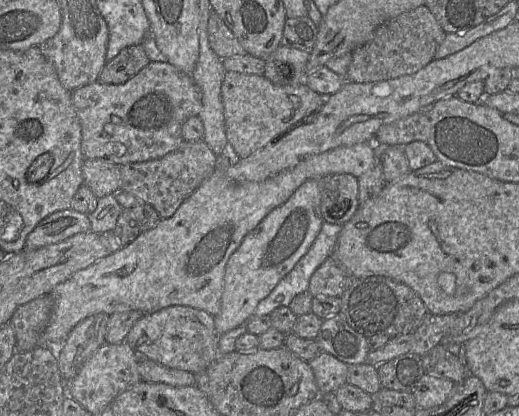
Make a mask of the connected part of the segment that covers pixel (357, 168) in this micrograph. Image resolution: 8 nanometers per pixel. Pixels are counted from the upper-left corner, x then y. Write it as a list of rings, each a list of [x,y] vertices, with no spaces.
[[[372,141],[359,143],[351,146],[340,146],[325,151],[323,153],[307,157],[300,161],[296,166],[260,182],[234,182],[230,180],[225,174],[225,169],[231,163],[218,163],[217,158],[217,166],[215,170],[203,181],[203,183],[196,189],[194,193],[192,193],[190,197],[183,201],[183,203],[179,206],[179,208],[171,217],[164,219],[161,218],[160,221],[153,228],[145,232],[141,232],[141,234],[129,244],[121,247],[119,250],[115,252],[109,253],[108,255],[93,263],[92,265],[77,271],[70,278],[54,287],[54,289],[49,294],[52,300],[52,309],[49,319],[41,335],[41,346],[60,346],[67,338],[69,333],[72,331],[72,329],[78,323],[80,323],[83,319],[87,318],[88,316],[98,313],[106,313],[108,315],[111,315],[117,312],[139,310],[144,314],[148,314],[167,306],[182,305],[204,310],[212,316],[216,316],[221,309],[221,299],[224,287],[225,268],[227,261],[240,246],[244,237],[253,229],[255,229],[269,212],[271,212],[274,208],[285,203],[292,196],[292,194],[306,181],[310,179],[326,179],[336,174],[351,174],[356,178],[361,177],[364,173],[368,172],[370,169],[372,169],[378,164],[378,160],[375,155],[374,145],[375,142]]]

